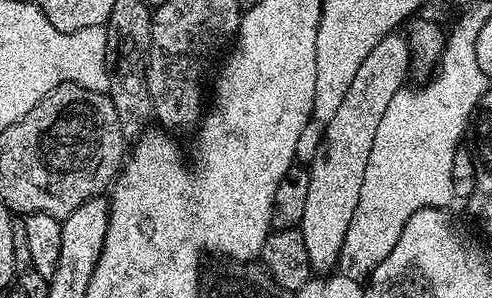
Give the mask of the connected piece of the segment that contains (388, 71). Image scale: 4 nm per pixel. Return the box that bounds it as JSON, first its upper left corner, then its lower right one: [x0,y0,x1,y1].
[300,34,411,274]

